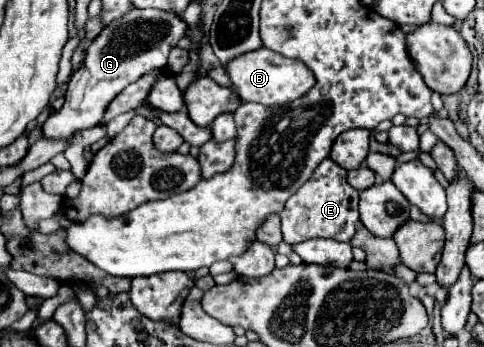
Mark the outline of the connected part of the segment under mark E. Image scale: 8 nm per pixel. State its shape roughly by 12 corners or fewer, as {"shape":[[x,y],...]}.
{"shape":[[325,159],[279,213],[283,241],[351,241],[359,191]]}

